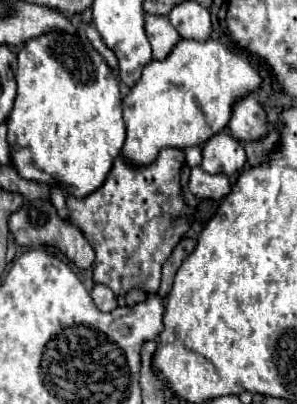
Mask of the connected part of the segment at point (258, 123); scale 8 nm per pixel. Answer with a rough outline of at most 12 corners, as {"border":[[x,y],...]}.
{"border":[[252,95],[234,103],[228,127],[236,139],[266,135],[266,113]]}

